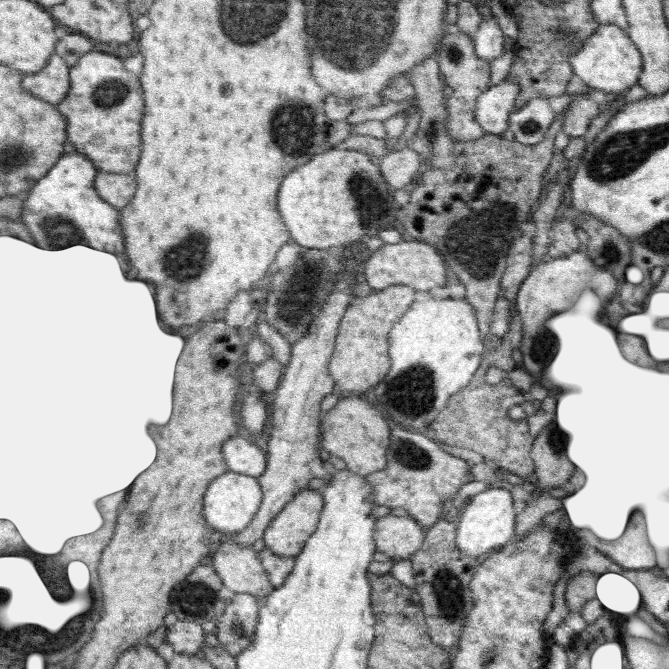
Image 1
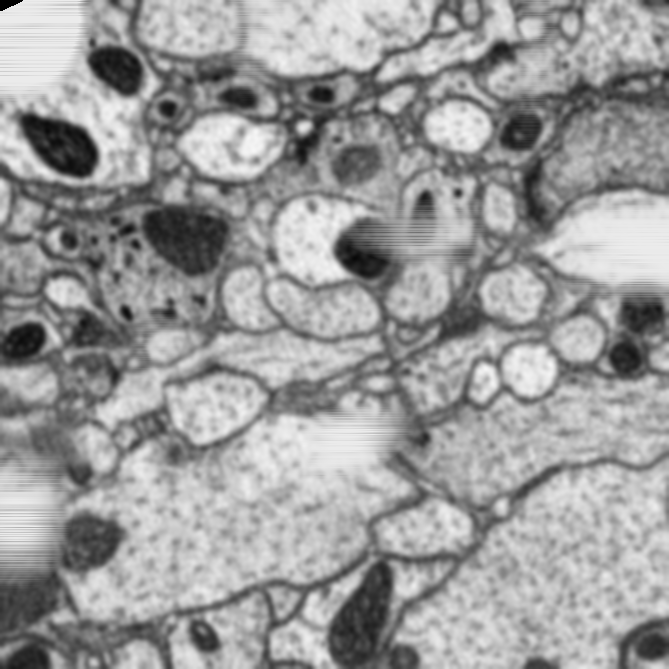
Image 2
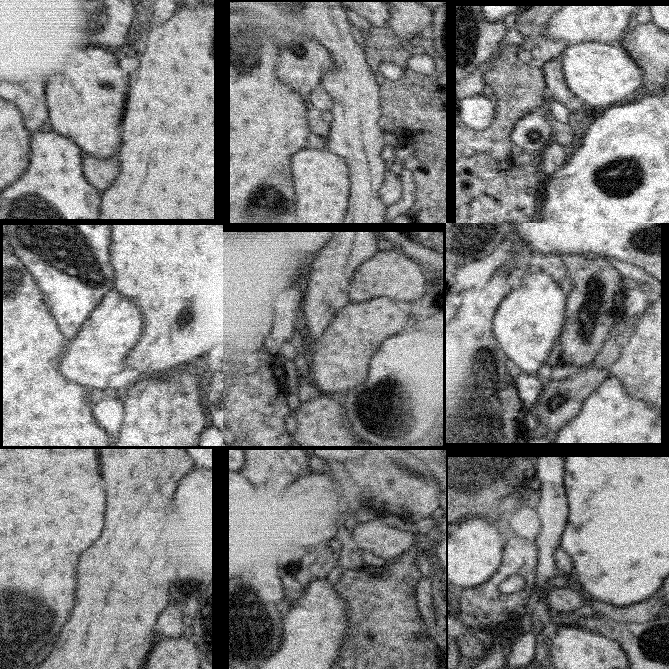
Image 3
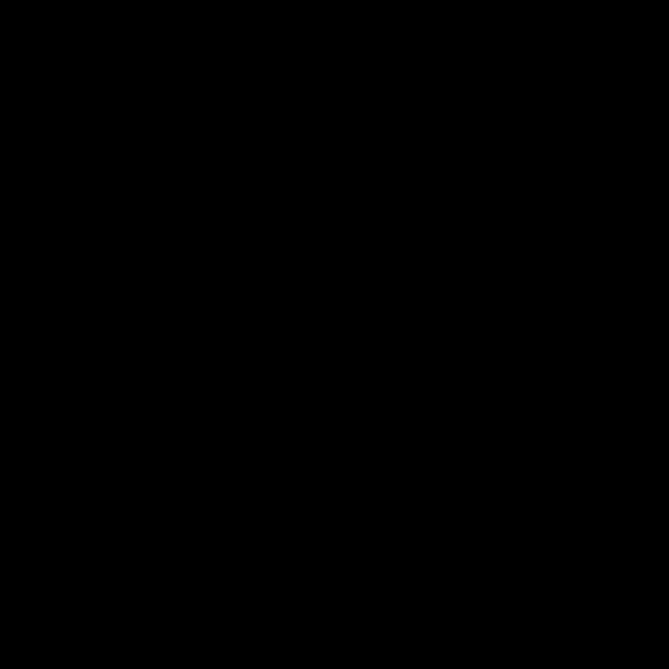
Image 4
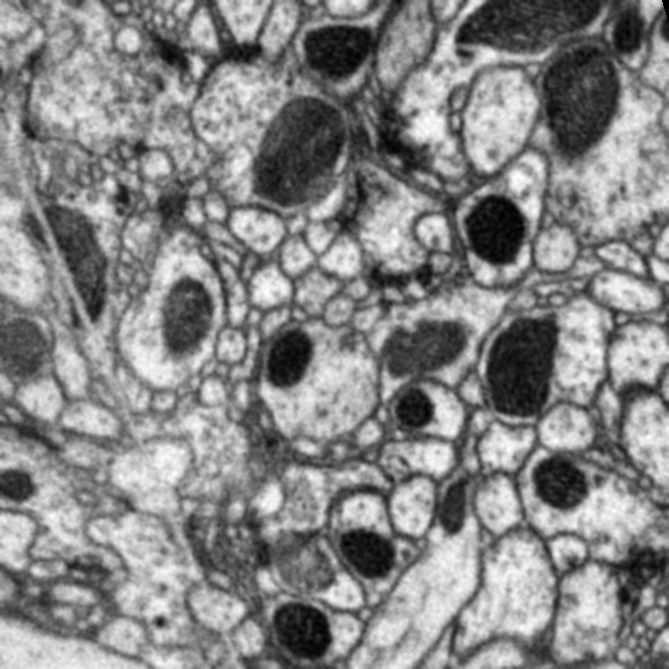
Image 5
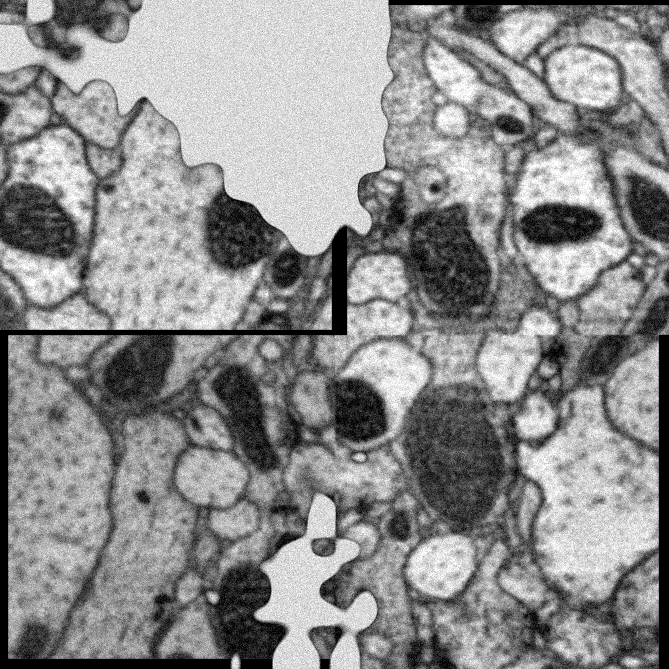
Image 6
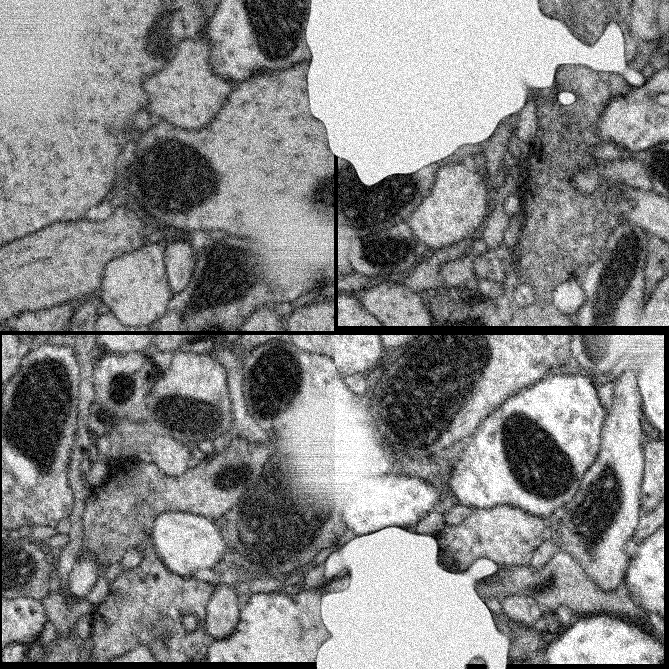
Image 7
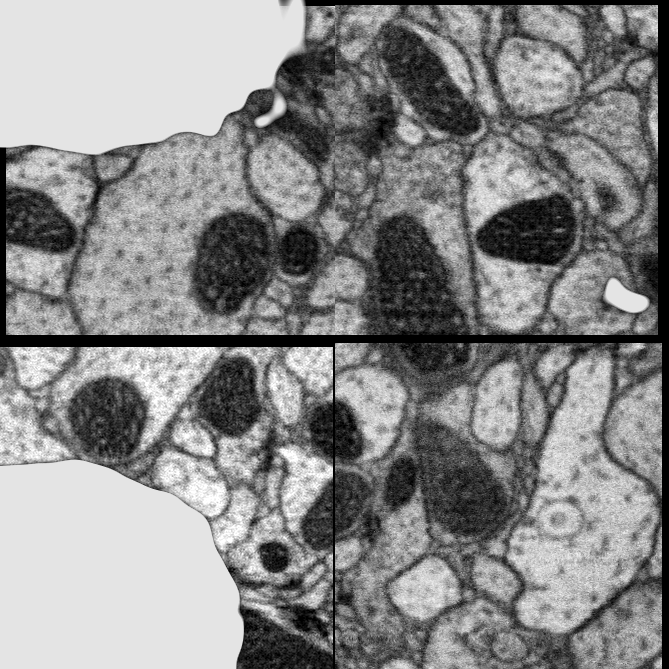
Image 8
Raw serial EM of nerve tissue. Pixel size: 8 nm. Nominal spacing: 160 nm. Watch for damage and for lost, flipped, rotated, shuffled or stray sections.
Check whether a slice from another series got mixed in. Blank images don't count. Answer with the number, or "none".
5

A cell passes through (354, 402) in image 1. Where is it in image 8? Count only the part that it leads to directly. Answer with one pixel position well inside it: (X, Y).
(286, 392)

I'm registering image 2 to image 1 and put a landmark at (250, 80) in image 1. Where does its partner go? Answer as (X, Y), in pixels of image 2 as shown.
(135, 514)

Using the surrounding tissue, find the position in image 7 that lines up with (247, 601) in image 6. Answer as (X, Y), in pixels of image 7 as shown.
(50, 387)

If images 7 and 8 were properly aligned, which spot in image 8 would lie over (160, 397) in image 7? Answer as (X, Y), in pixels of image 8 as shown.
(303, 534)

